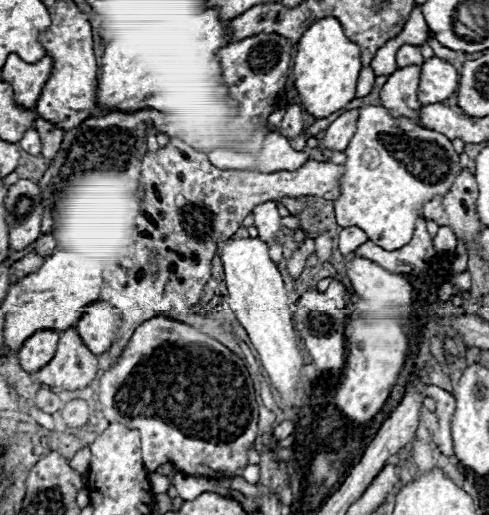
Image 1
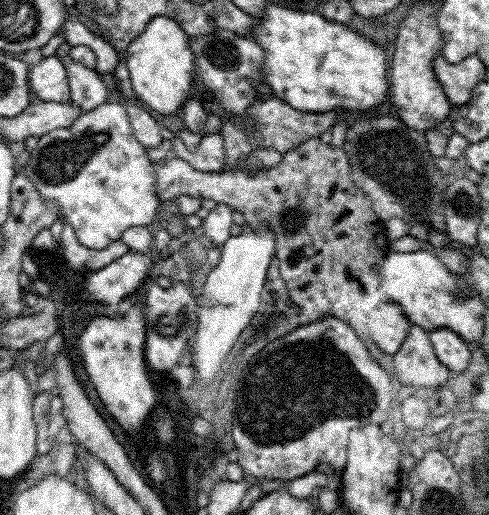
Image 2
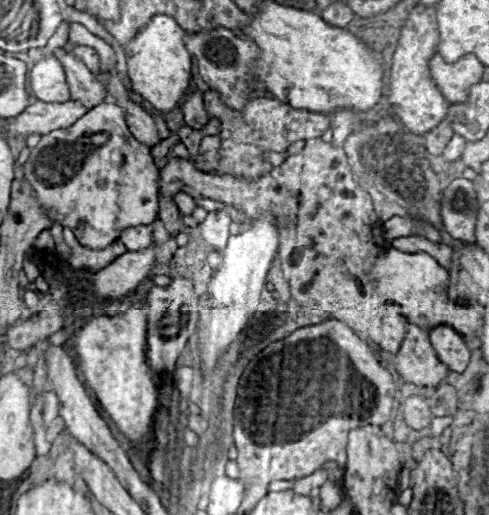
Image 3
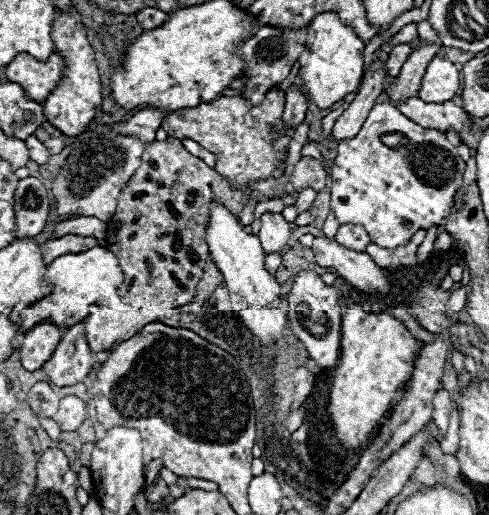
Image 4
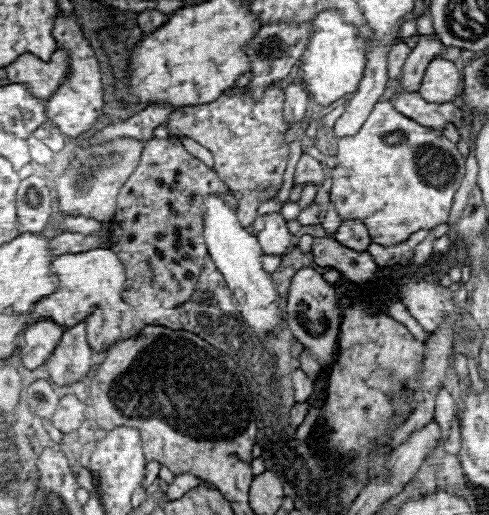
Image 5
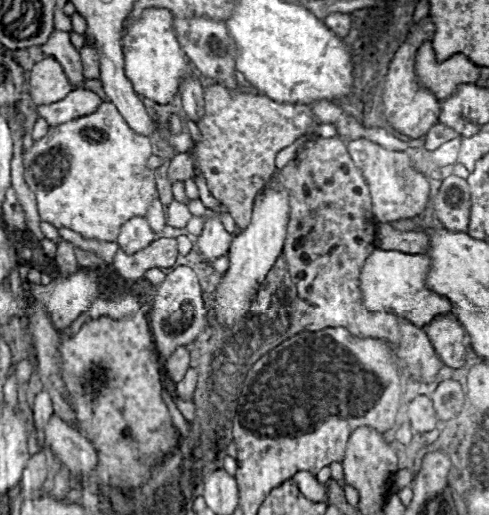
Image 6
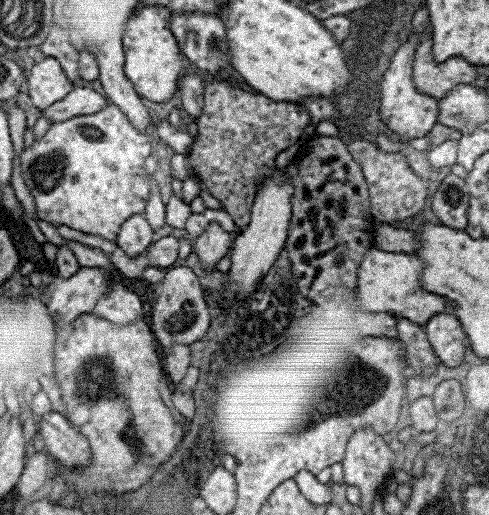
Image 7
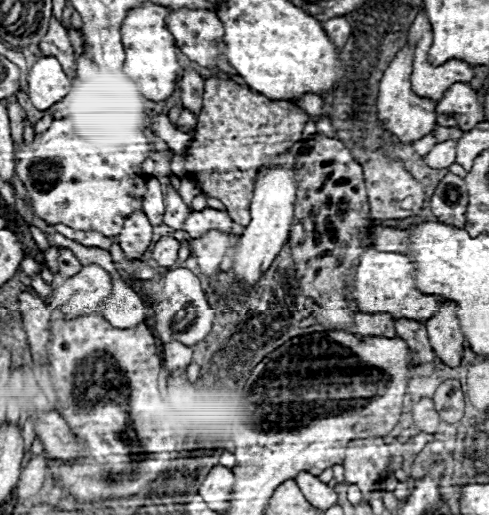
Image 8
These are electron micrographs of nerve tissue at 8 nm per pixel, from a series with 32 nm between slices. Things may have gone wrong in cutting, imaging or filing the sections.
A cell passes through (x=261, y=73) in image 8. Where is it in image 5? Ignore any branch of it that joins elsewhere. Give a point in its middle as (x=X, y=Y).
(x=191, y=60)

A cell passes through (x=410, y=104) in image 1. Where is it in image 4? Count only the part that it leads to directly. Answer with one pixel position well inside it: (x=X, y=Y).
(x=407, y=83)

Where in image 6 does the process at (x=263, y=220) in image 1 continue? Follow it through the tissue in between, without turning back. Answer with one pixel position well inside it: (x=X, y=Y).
(x=214, y=243)

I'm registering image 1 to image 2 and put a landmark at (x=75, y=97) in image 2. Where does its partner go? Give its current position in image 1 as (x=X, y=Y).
(x=413, y=97)

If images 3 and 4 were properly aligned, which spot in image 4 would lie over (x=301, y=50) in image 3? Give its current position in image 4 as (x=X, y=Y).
(x=187, y=50)

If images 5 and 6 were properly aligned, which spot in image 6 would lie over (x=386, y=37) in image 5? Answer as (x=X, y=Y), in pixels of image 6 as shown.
(x=102, y=37)

